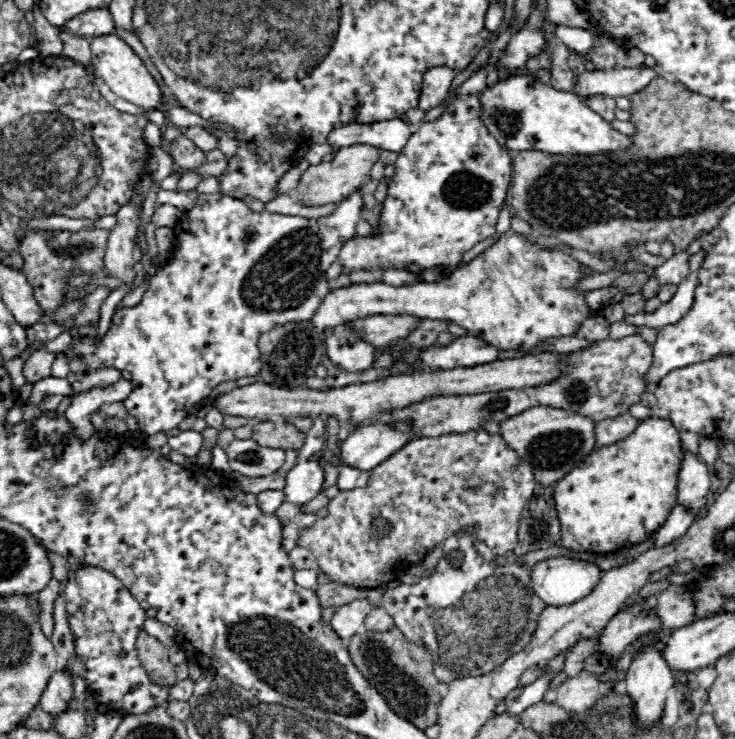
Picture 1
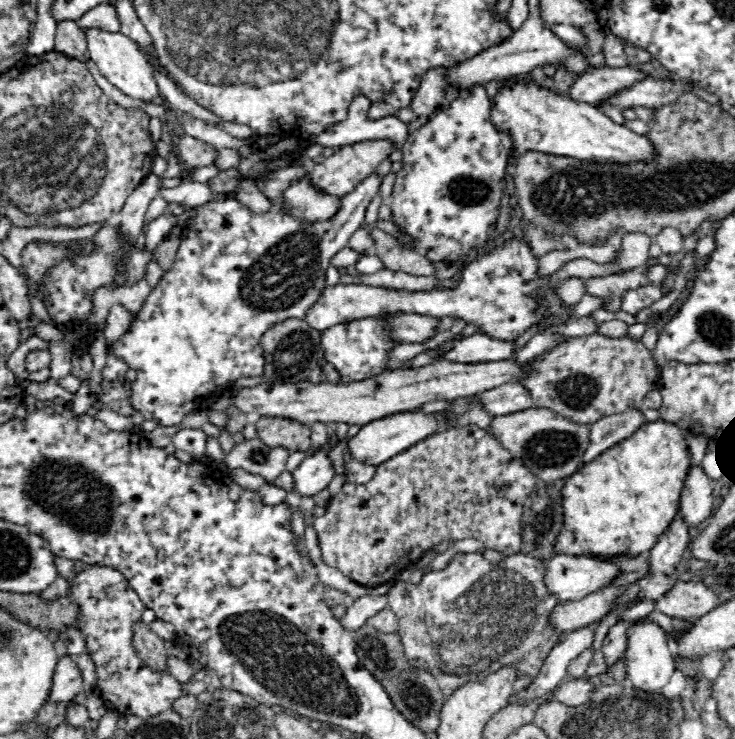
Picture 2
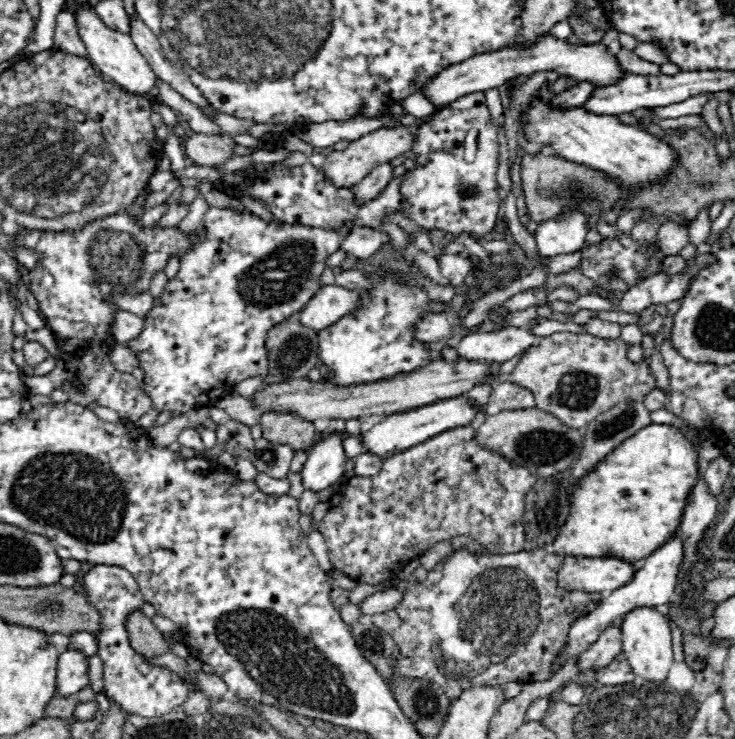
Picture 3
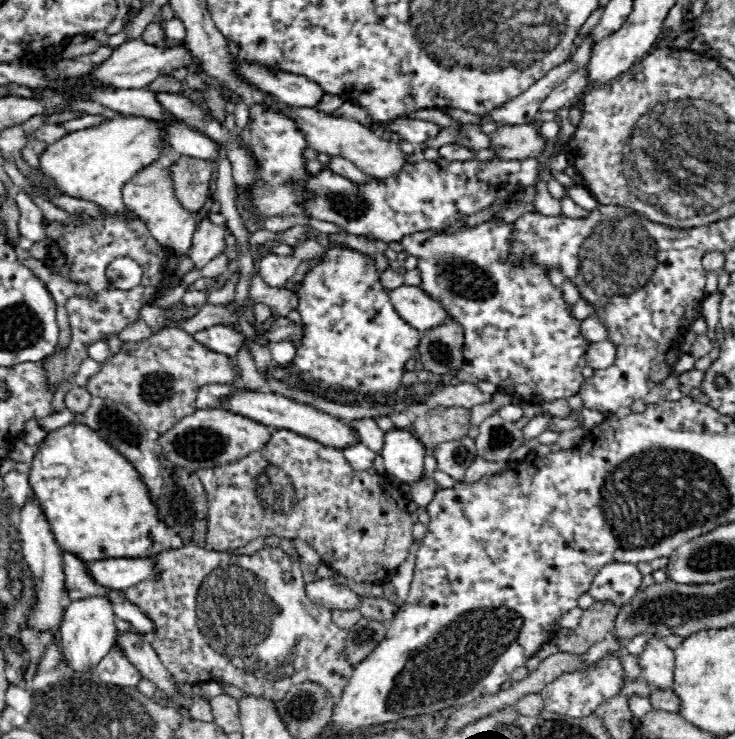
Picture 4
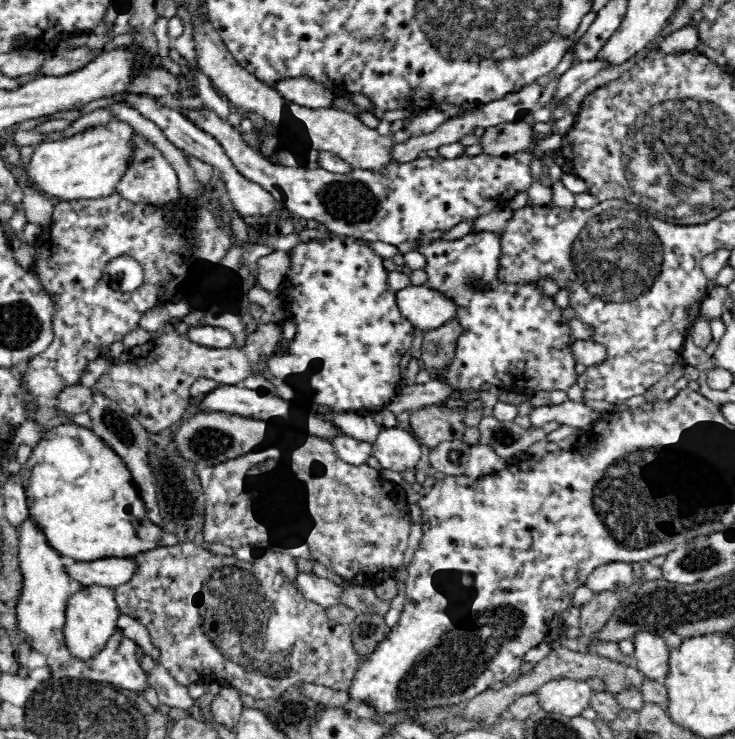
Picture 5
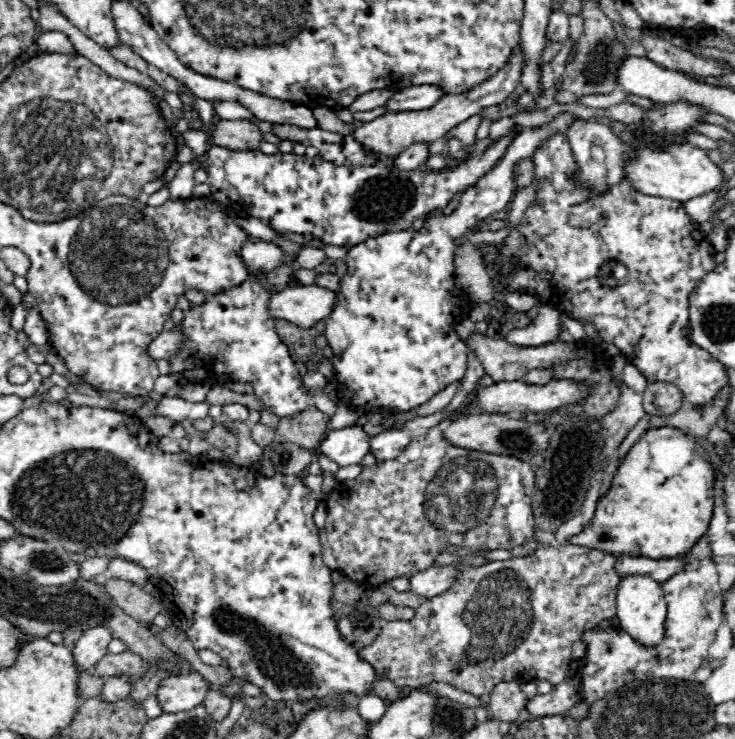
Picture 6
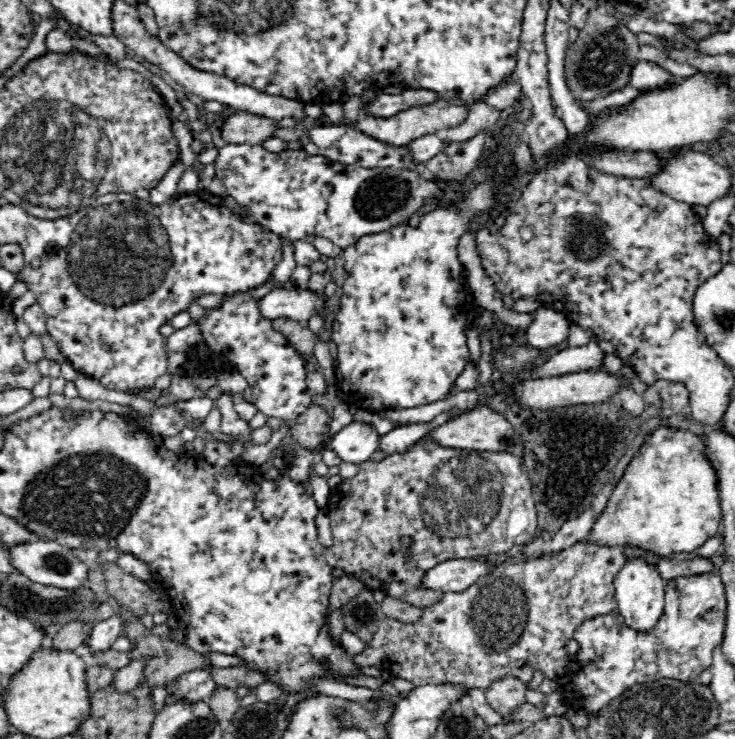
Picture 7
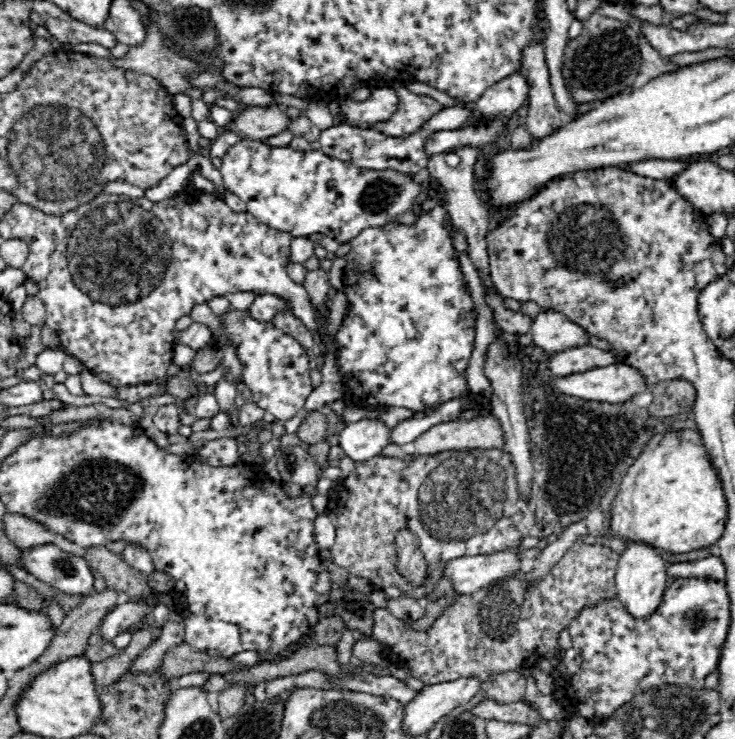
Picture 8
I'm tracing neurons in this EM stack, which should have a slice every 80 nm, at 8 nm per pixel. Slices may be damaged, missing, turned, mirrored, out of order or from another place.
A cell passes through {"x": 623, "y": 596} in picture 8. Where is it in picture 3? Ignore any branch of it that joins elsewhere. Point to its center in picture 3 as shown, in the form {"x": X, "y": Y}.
{"x": 647, "y": 642}

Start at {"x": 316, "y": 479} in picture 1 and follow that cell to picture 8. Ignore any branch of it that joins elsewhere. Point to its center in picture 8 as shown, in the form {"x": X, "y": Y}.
{"x": 364, "y": 439}

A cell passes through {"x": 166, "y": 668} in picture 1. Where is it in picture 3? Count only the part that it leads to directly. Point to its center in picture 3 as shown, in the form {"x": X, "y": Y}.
{"x": 146, "y": 639}

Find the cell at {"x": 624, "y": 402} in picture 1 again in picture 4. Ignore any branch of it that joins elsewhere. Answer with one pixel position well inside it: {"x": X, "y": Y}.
{"x": 158, "y": 379}

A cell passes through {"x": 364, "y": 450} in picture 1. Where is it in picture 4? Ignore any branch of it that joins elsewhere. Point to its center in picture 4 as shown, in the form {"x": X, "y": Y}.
{"x": 278, "y": 412}

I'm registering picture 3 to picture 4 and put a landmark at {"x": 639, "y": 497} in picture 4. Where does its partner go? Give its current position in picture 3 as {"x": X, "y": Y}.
{"x": 95, "y": 497}

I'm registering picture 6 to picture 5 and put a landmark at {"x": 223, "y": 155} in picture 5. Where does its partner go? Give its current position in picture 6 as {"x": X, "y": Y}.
{"x": 511, "y": 155}

